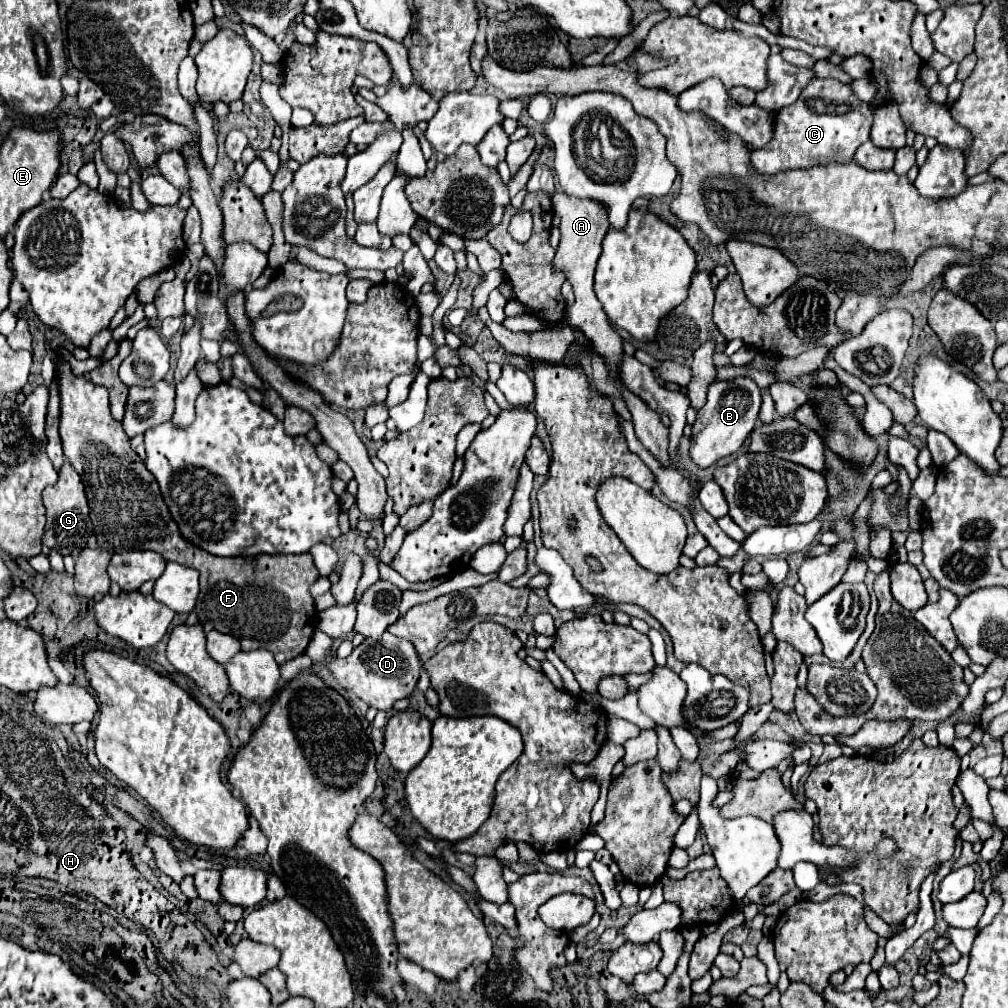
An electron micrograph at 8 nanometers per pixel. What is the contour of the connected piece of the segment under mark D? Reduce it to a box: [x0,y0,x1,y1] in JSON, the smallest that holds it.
[305,629,421,713]

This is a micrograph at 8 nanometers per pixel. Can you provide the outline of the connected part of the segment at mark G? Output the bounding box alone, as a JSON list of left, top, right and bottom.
[43,465,93,557]

